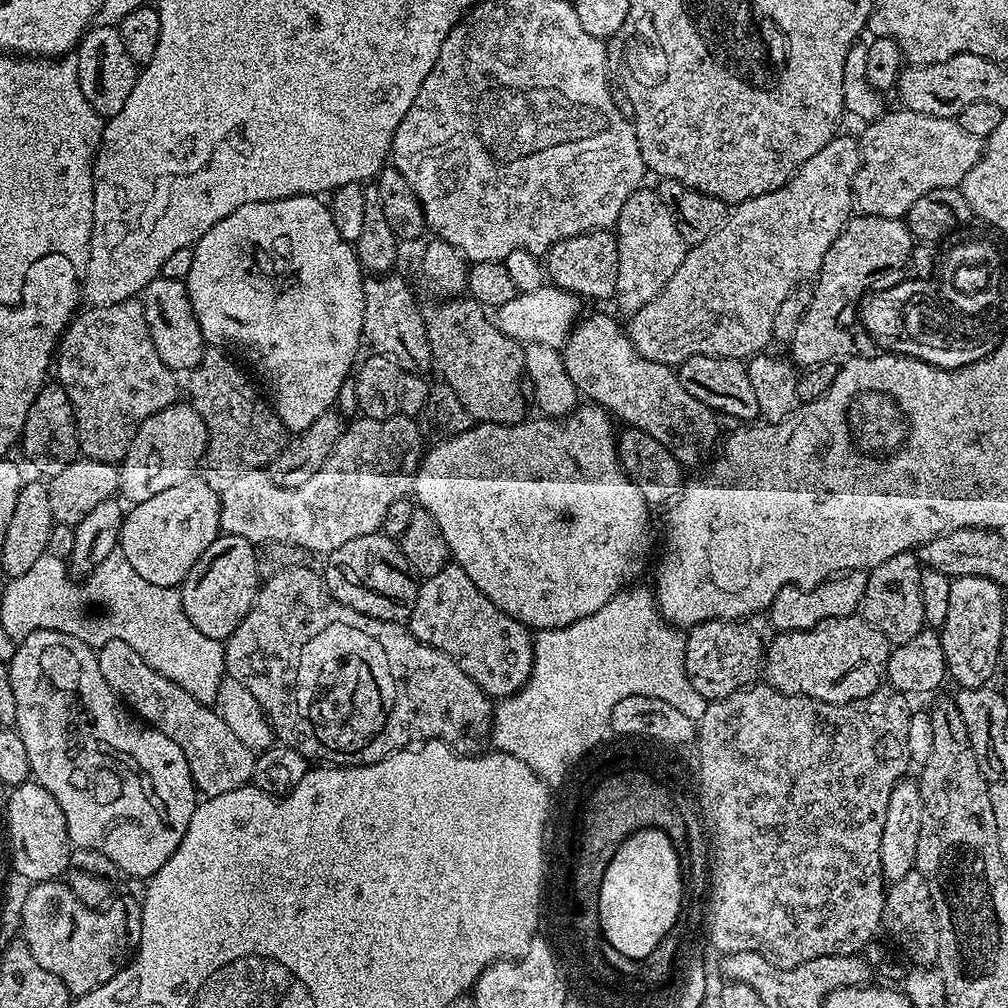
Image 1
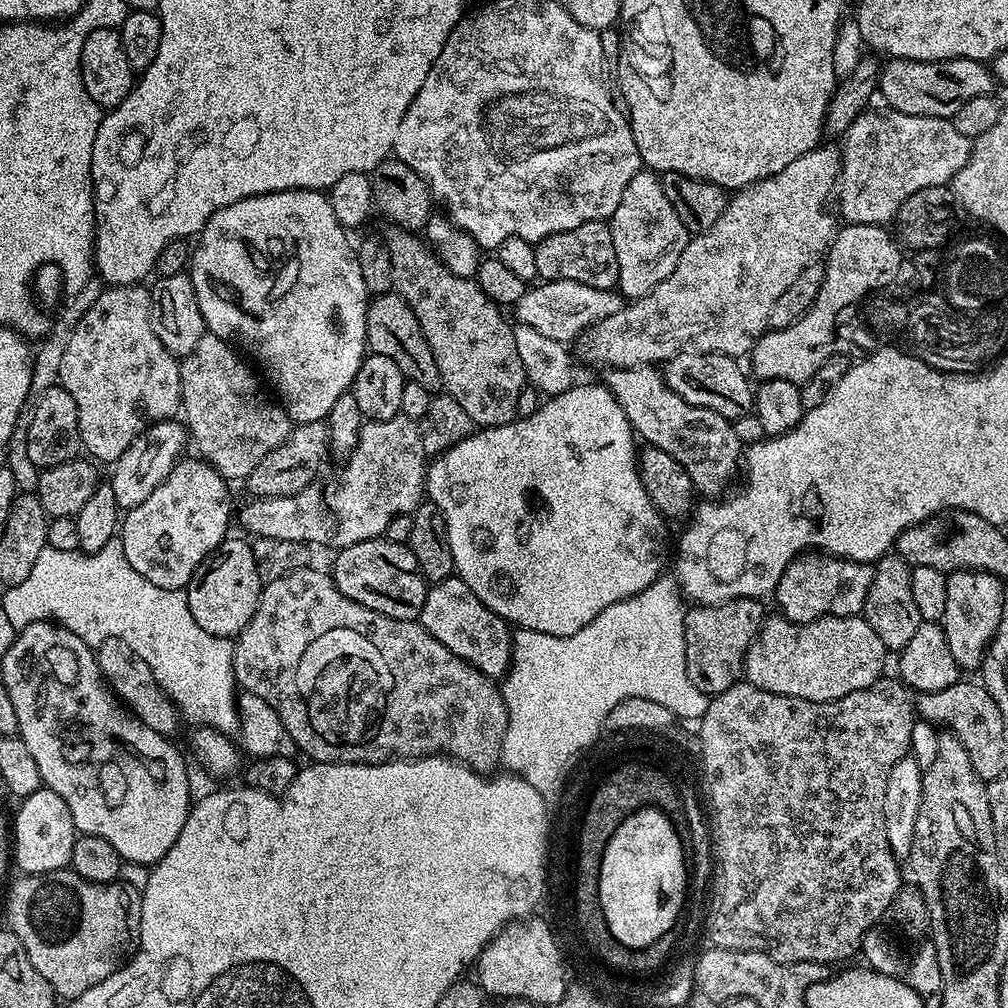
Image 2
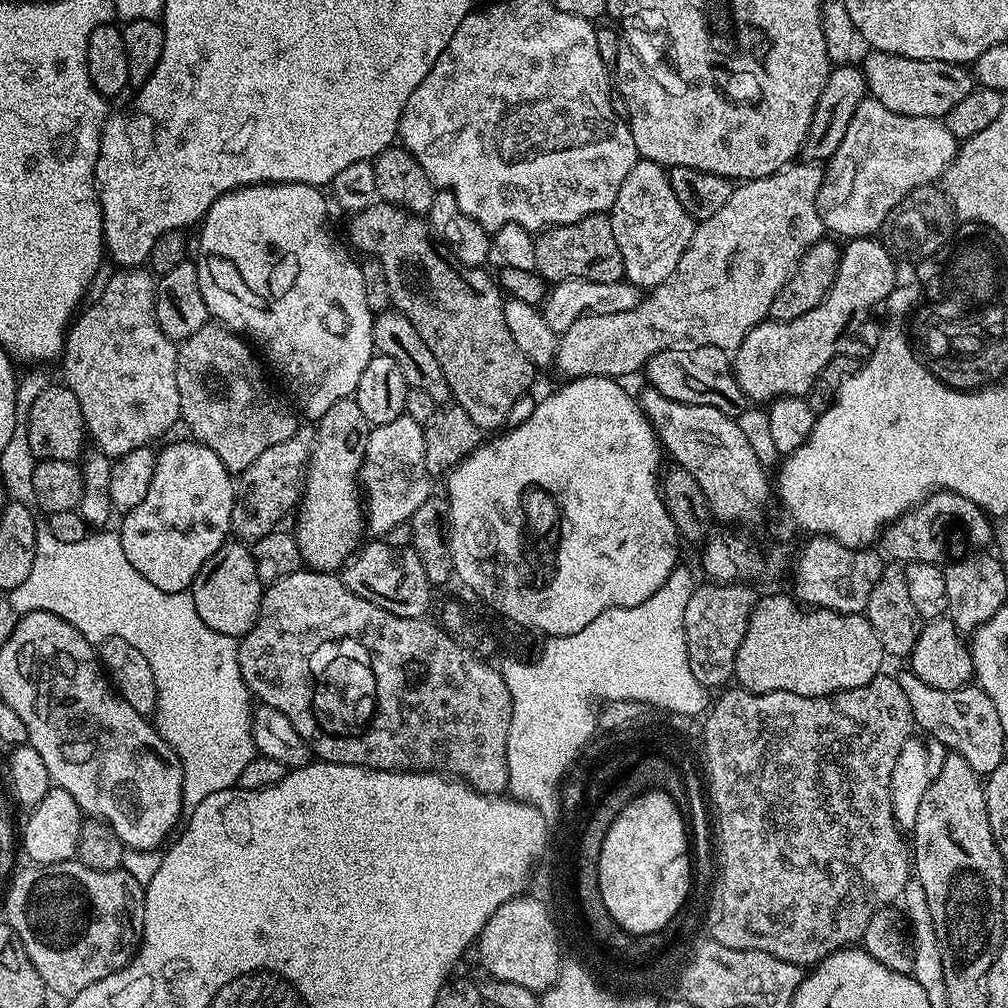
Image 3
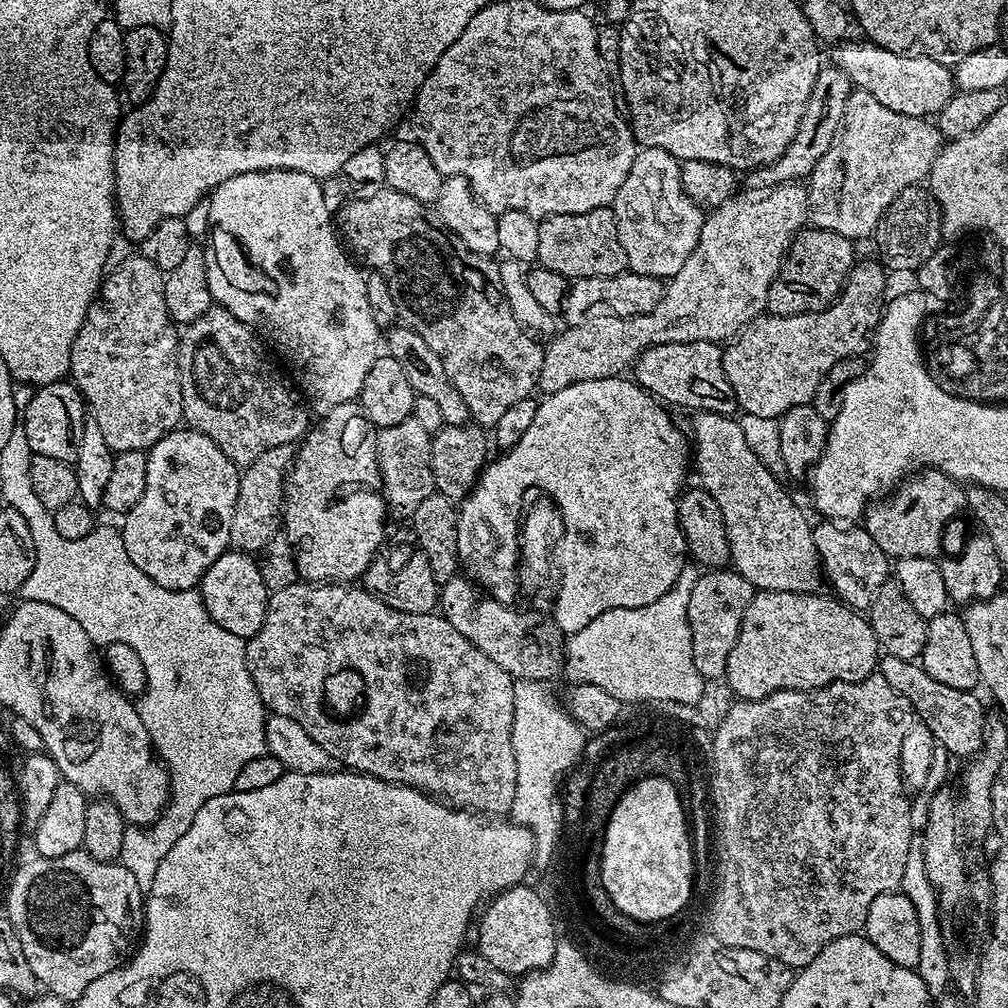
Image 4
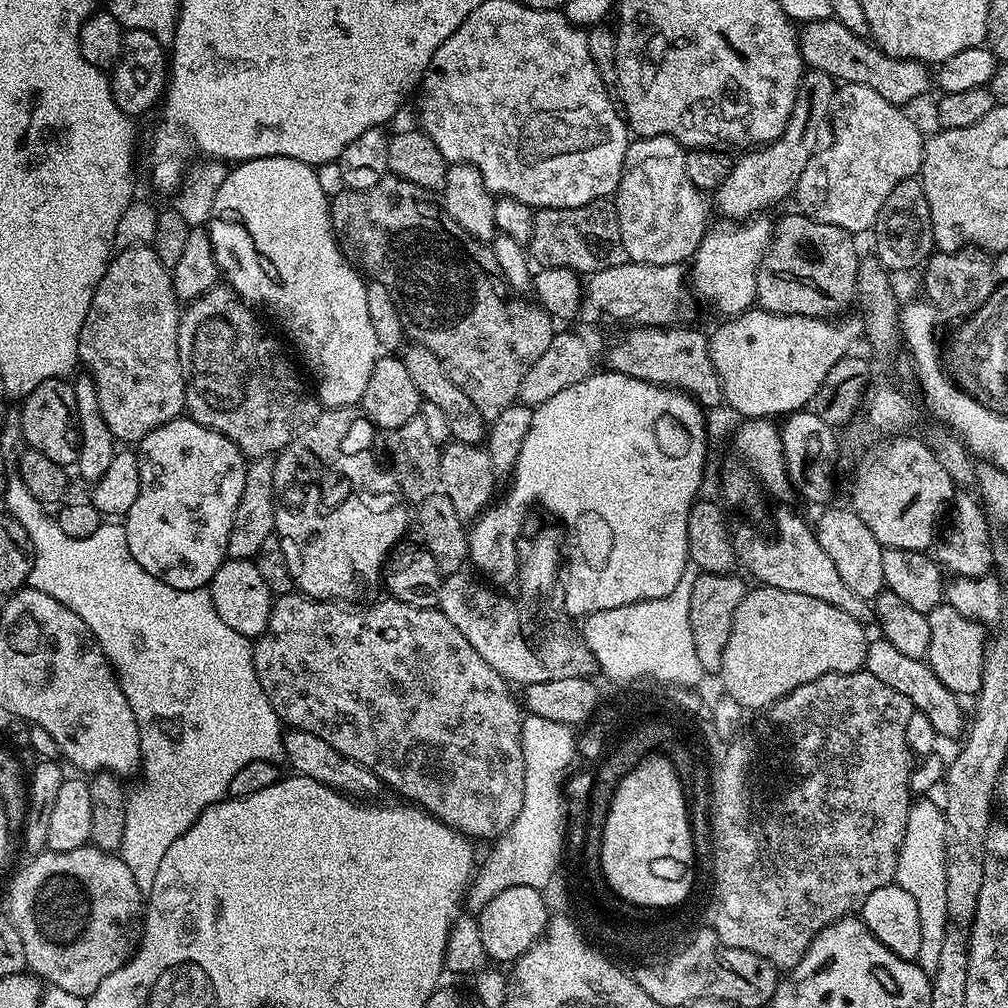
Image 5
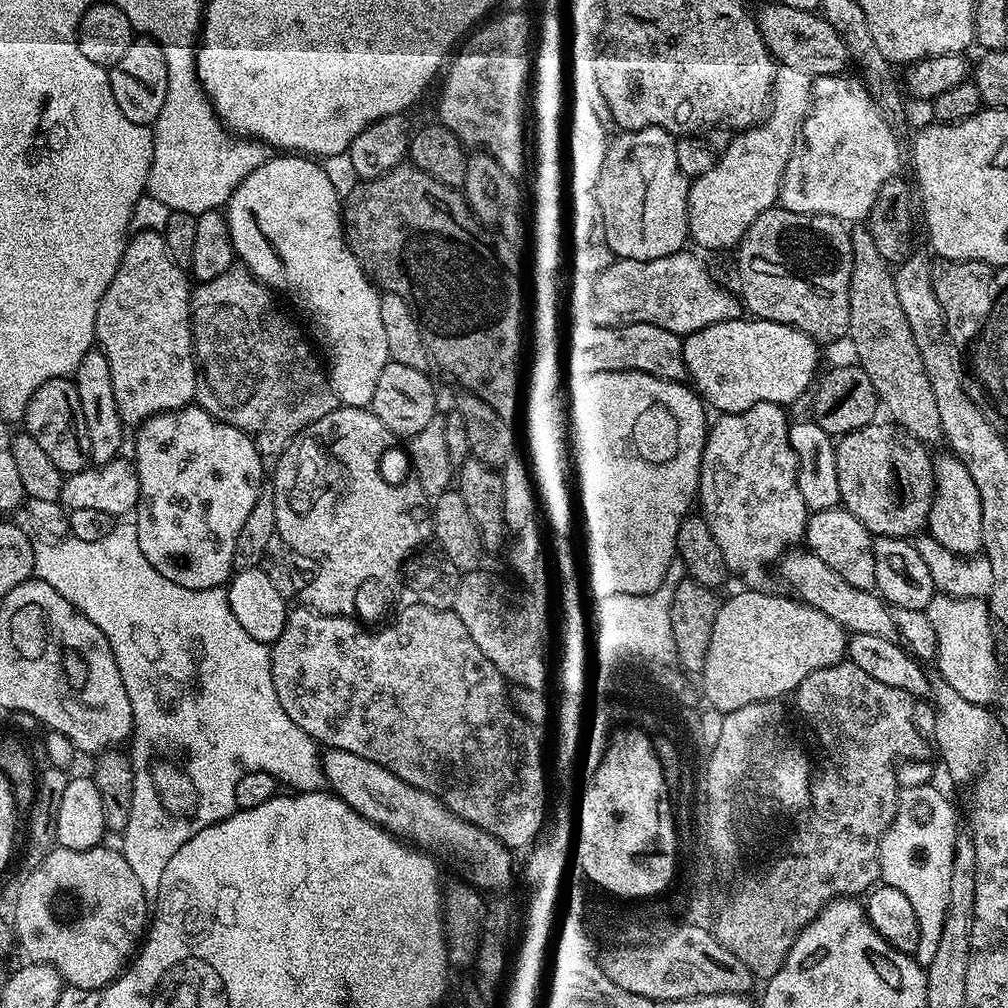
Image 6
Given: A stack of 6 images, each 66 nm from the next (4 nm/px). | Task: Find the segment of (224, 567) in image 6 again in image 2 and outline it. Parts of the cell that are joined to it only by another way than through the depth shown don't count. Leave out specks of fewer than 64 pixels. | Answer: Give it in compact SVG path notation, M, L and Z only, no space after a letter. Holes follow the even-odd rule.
M181 458L176 461L174 470L170 470L170 474L160 483L158 490L154 490L154 494L146 498L146 502L127 509L118 529L118 538L124 547L126 562L130 562L130 566L134 566L134 570L138 570L142 578L154 582L154 586L187 589L194 570L198 570L200 563L226 539L229 535L228 523L231 520L233 523L234 520L234 504L232 508L232 500L228 497L229 481L220 476L218 470L207 460L188 459Z

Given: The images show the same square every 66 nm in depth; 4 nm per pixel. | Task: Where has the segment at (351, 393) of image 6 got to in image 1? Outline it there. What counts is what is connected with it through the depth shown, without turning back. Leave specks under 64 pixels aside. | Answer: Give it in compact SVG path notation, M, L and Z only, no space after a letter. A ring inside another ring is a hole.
M319 195L287 196L281 200L250 202L246 206L238 206L234 214L222 218L213 228L206 230L206 234L202 234L202 238L194 245L192 248L194 262L190 262L190 274L186 281L190 306L194 310L194 318L198 318L198 326L202 330L205 341L212 346L233 348L228 350L237 357L245 356L248 359L247 367L249 369L252 367L260 375L259 383L261 385L264 383L269 388L266 396L270 401L270 407L276 411L284 427L292 434L305 432L323 412L329 411L335 405L342 382L349 379L357 363L356 351L362 348L363 286L366 276L359 262L356 261L355 247L344 240L342 234L338 234L338 226L334 226L331 207L320 200L323 199Z

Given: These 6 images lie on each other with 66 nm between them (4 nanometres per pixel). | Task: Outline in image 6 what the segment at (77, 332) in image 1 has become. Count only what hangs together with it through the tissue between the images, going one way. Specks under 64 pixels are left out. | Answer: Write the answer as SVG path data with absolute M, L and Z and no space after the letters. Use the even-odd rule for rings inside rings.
M137 231L124 245L118 270L98 302L95 343L104 353L110 368L112 400L121 420L139 426L149 416L187 408L196 395L196 361L192 350L190 327L190 280L179 263L173 260L159 231Z

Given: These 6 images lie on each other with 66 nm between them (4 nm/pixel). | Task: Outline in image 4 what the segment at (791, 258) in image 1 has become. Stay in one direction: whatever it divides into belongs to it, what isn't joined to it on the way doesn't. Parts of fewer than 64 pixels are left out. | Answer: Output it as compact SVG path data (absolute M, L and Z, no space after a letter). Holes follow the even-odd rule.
M793 182L791 184L776 184L772 188L753 188L749 187L748 192L744 190L737 191L736 195L731 196L726 202L722 202L722 206L711 209L704 217L704 225L700 231L698 238L698 246L694 246L694 250L690 250L690 258L686 258L686 263L682 266L682 270L678 270L678 274L674 274L667 281L666 291L661 295L660 300L654 306L652 312L647 312L645 316L614 316L611 314L592 314L581 324L573 324L565 327L565 332L557 331L555 335L547 341L544 349L544 357L542 358L542 366L538 377L538 388L541 393L551 394L558 390L566 390L566 386L574 386L578 382L590 382L598 378L610 378L611 376L619 376L627 373L635 365L636 360L645 350L653 348L656 344L665 344L666 342L682 342L689 344L690 342L728 342L735 337L736 333L741 332L743 328L755 320L767 309L768 295L770 294L770 286L774 282L774 278L780 273L780 268L784 264L784 257L787 256L792 244L796 241L796 235L804 231L809 223L808 218L808 189L803 183Z

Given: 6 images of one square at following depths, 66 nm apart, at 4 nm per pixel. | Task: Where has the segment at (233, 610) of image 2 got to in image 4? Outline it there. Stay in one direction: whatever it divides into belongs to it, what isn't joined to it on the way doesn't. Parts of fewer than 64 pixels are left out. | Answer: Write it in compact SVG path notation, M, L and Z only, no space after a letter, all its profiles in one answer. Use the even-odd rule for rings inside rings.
M235 550L222 553L200 579L198 591L206 610L214 622L222 626L222 630L230 630L230 634L238 634L245 641L262 630L270 590L266 582L262 582L260 565L255 555Z

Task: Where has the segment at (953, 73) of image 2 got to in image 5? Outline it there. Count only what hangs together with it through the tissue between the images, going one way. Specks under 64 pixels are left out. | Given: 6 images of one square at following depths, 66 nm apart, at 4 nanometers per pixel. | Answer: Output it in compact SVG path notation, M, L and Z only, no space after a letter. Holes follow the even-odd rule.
M834 18L803 25L799 29L798 39L802 58L811 71L824 72L836 82L870 86L891 104L908 106L911 100L933 91L934 76L929 65L921 64L919 60L899 60L887 56L871 39L846 30L846 26Z

